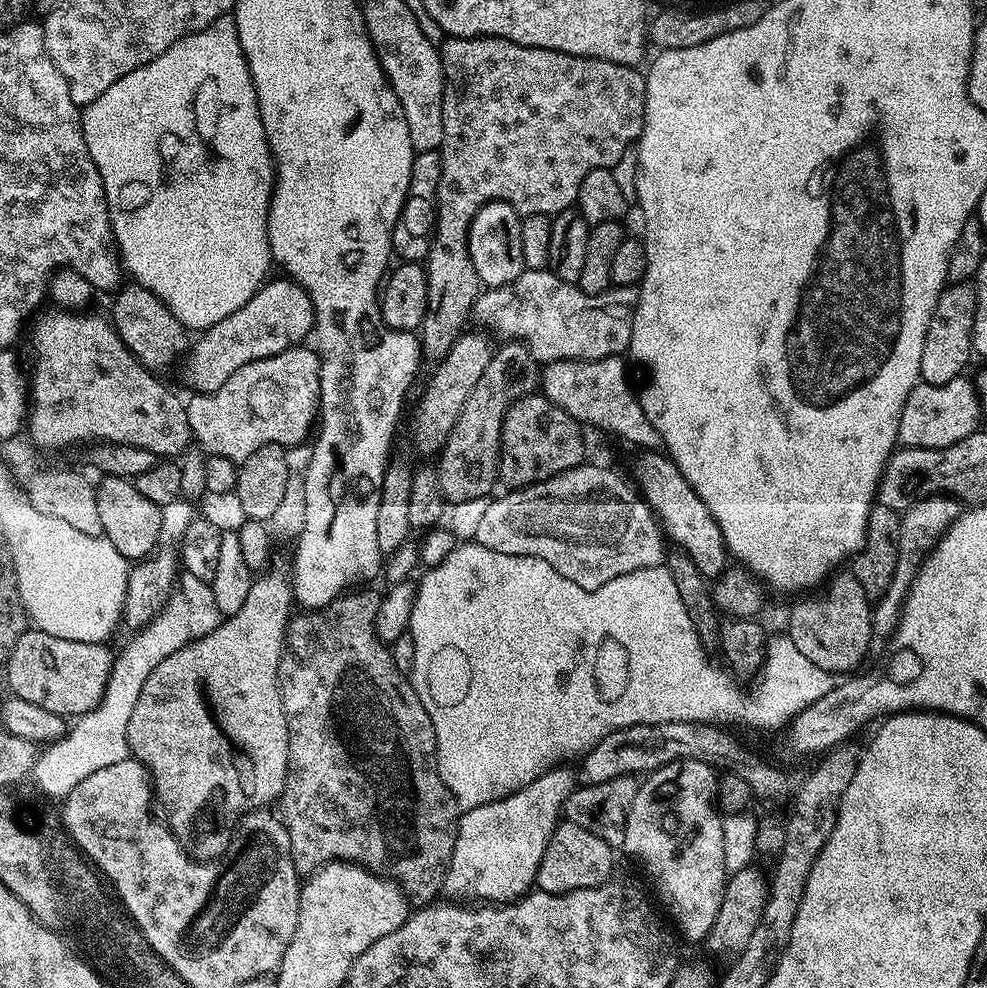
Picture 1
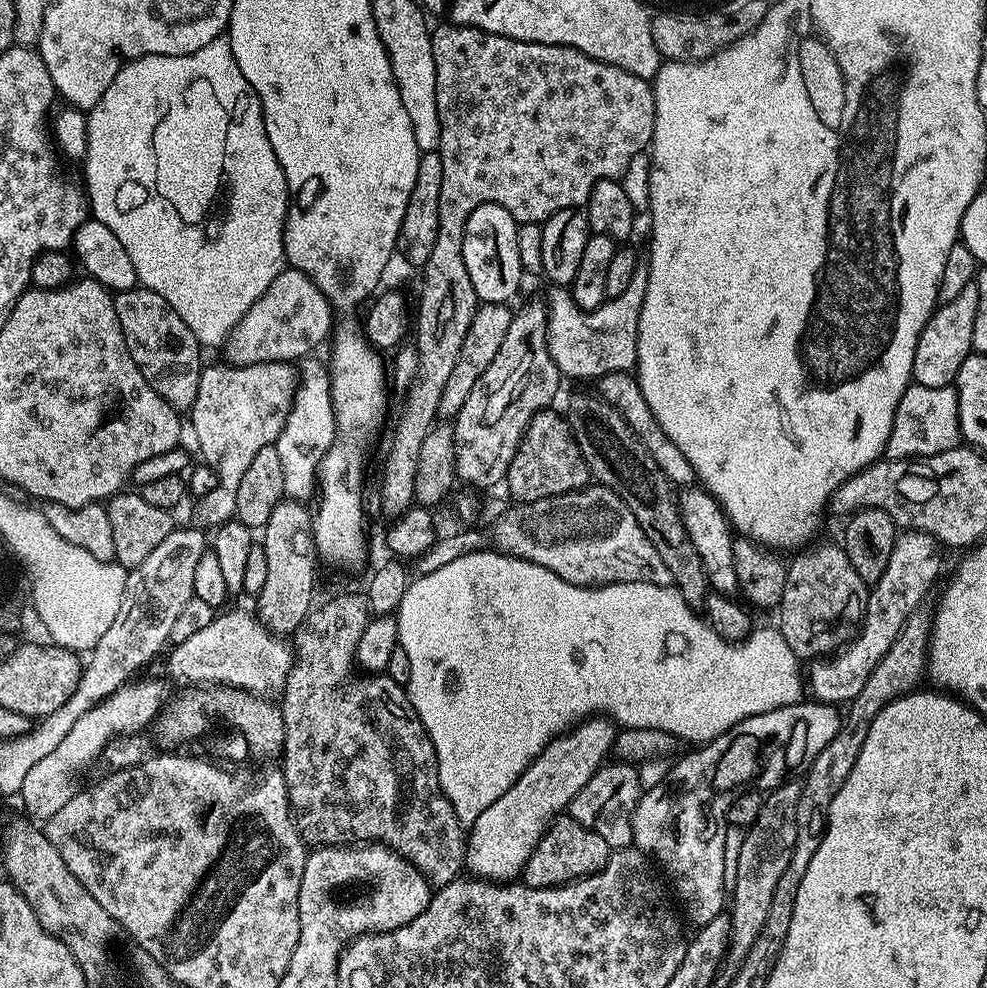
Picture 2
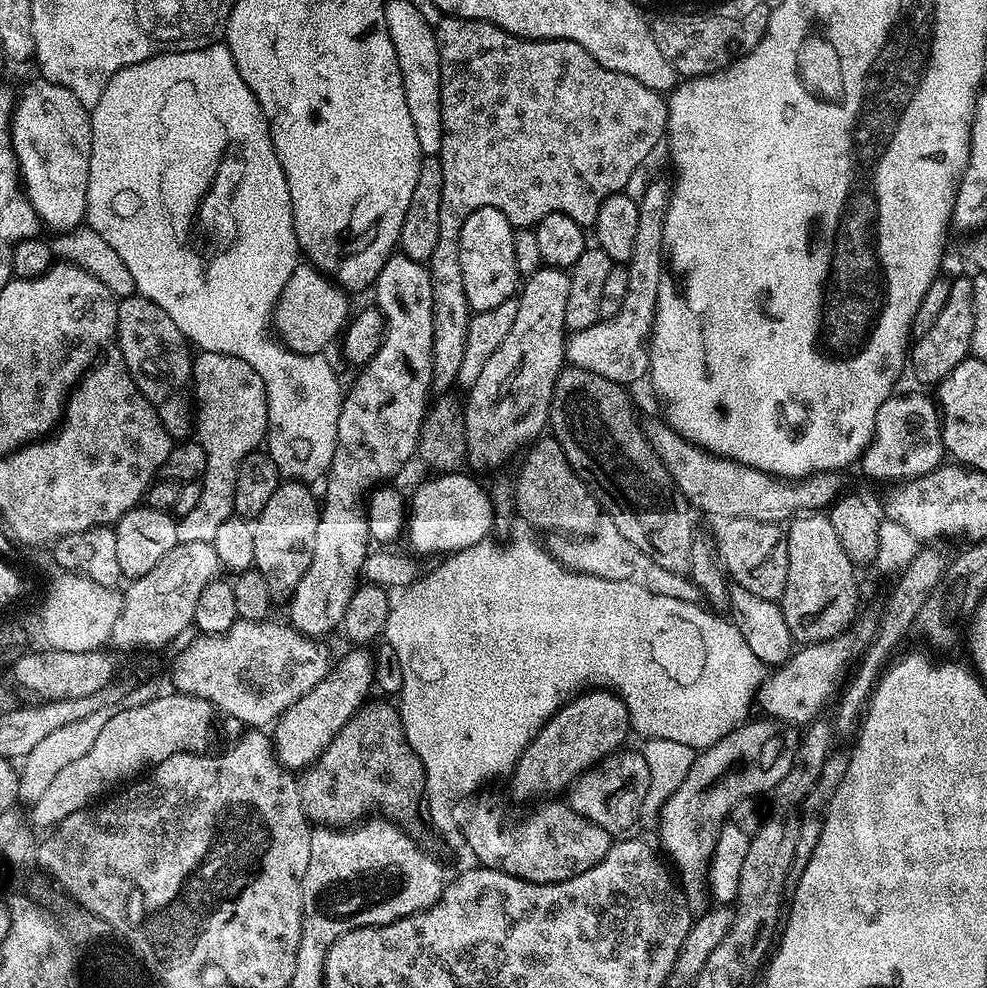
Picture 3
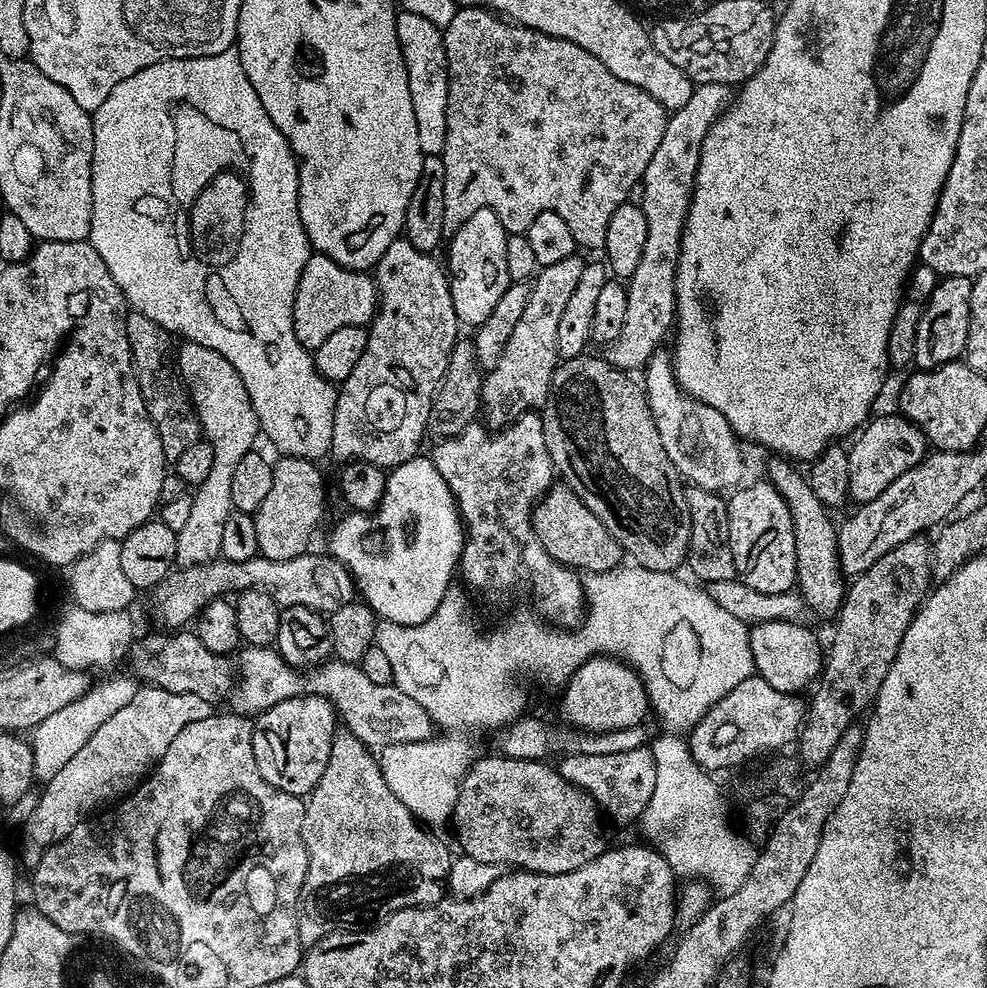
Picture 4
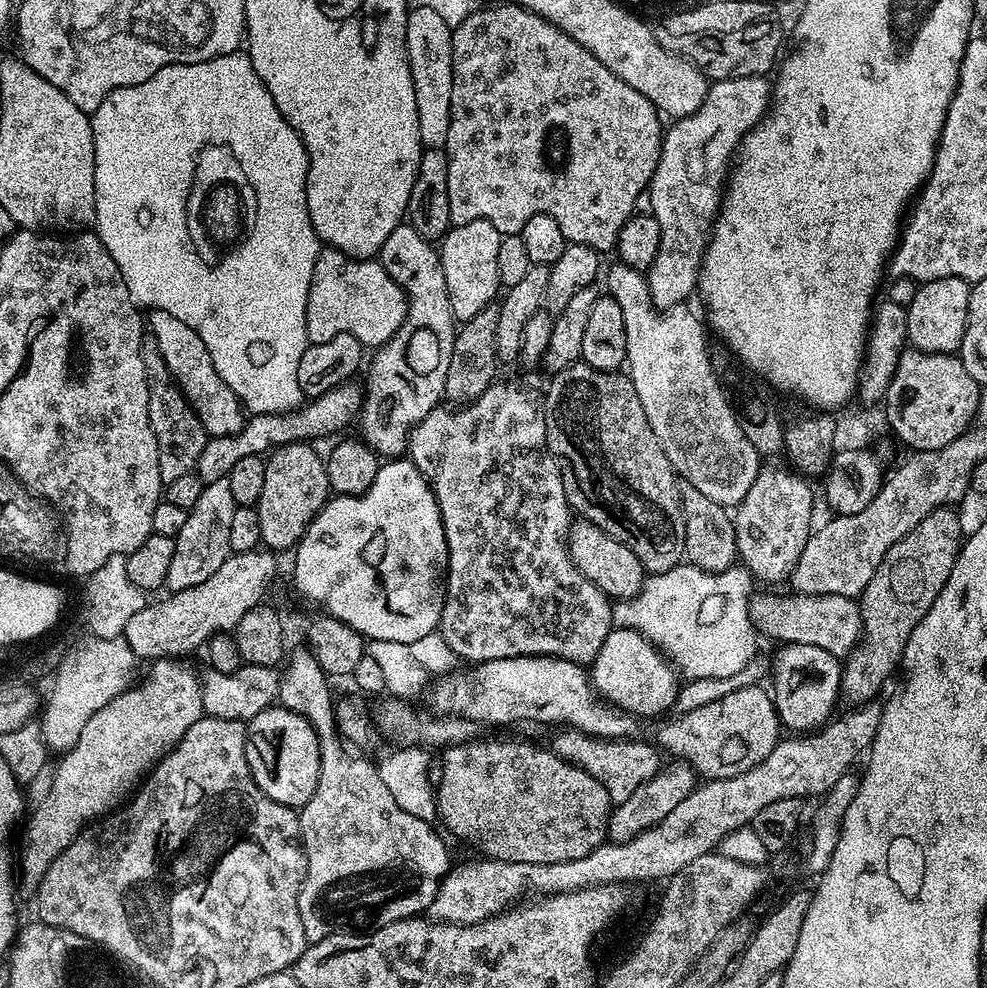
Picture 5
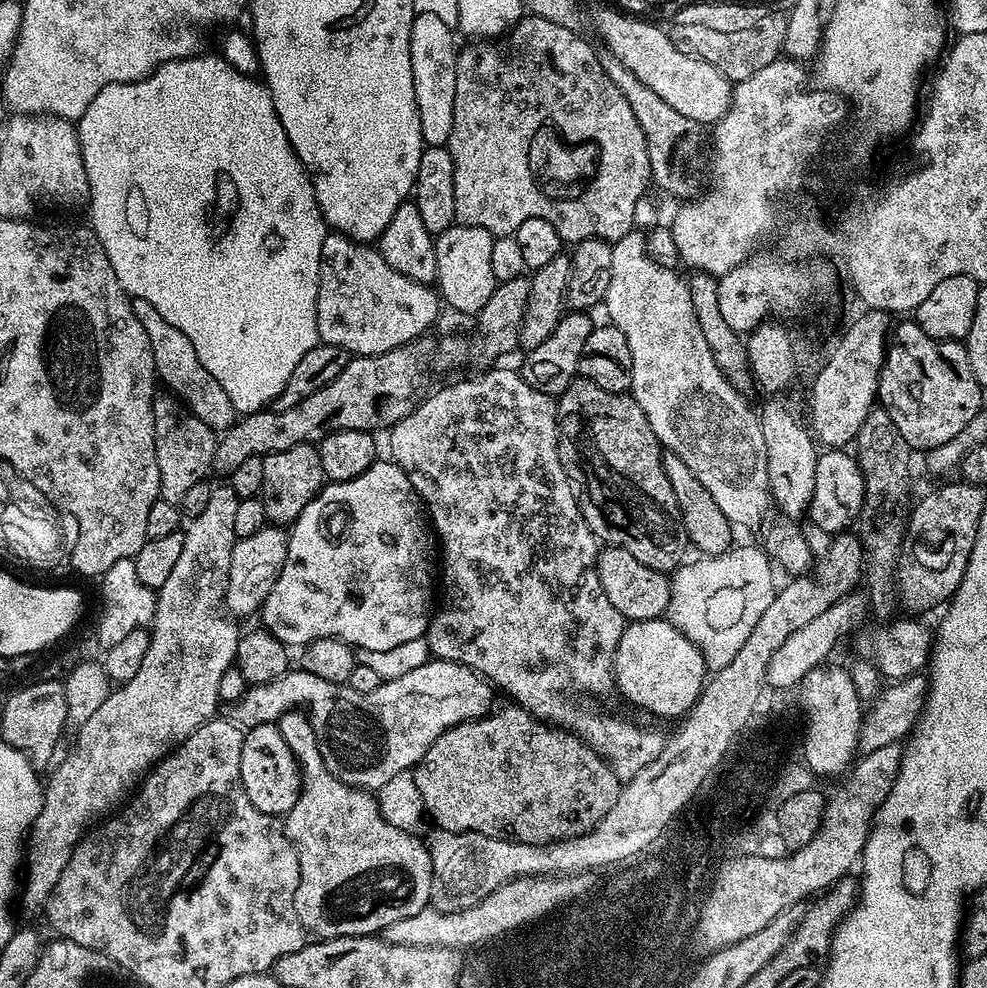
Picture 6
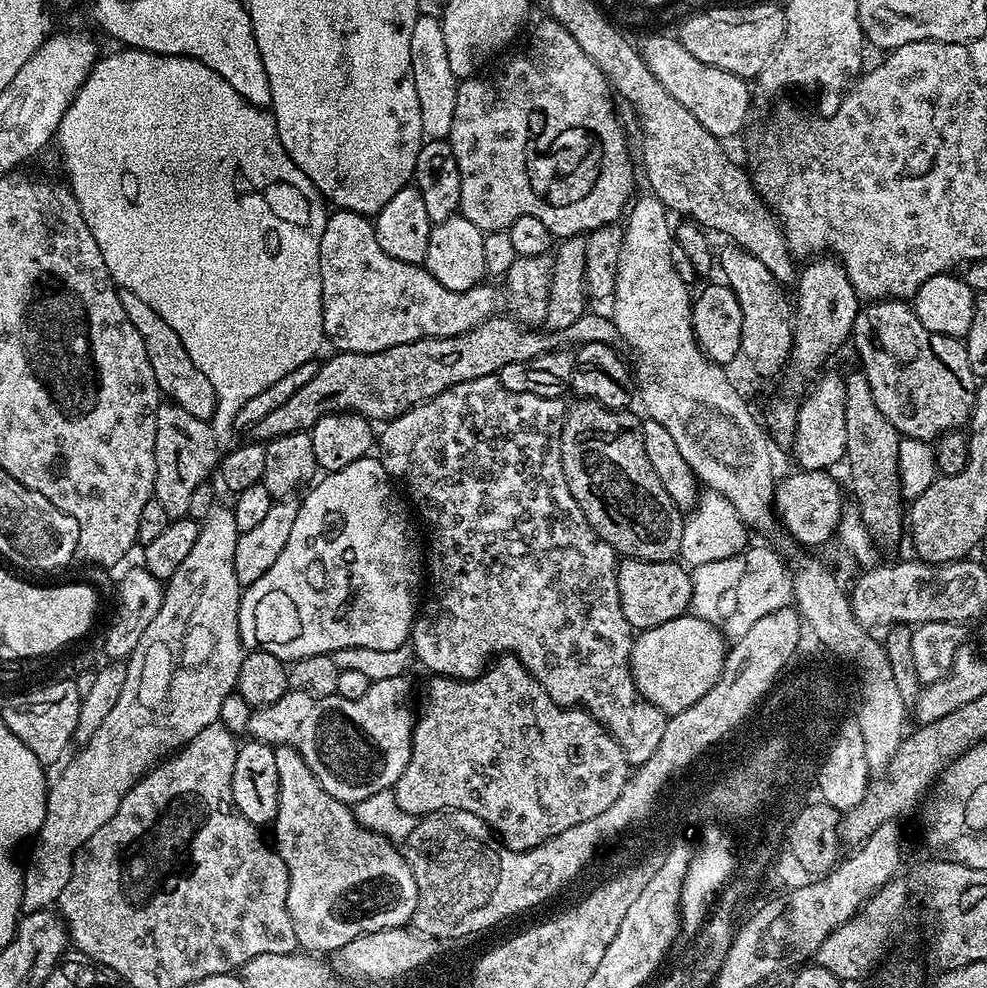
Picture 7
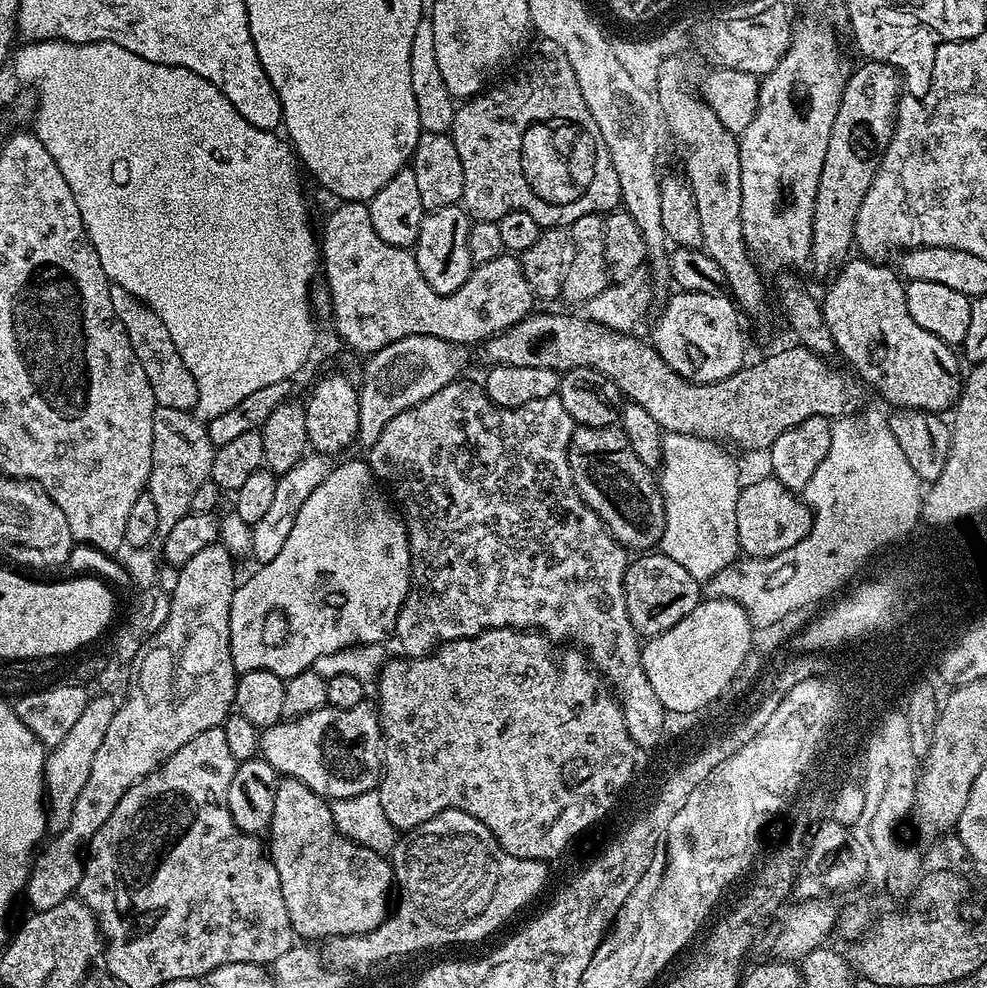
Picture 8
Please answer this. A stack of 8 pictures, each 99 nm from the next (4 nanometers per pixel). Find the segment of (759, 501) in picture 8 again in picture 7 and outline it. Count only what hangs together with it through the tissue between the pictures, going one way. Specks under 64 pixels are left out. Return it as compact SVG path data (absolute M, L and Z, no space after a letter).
M796 470L793 476L777 483L774 488L774 512L784 528L800 544L824 544L833 539L840 527L840 518L846 511L840 488L831 471L806 472Z

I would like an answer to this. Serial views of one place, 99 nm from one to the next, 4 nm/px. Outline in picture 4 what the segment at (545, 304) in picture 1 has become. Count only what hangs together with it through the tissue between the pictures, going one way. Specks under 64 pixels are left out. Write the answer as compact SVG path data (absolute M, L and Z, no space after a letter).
M695 85L690 94L690 102L669 115L666 134L662 134L662 142L658 142L658 150L654 150L650 166L646 166L646 174L638 192L638 203L646 214L646 246L642 249L638 270L634 270L627 285L628 309L622 334L618 334L616 341L606 348L606 358L616 368L643 369L649 358L663 345L660 343L663 342L664 335L673 331L676 317L676 263L692 191L696 185L700 147L710 126L727 109L729 103L729 85Z

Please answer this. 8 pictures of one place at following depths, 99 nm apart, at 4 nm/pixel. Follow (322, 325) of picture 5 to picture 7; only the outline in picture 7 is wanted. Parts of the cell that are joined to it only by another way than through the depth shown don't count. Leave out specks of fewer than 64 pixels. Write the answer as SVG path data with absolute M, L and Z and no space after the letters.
M336 210L329 215L326 222L326 230L322 230L320 273L322 274L322 322L324 323L324 335L327 343L329 345L333 344L333 349L336 352L381 352L382 350L390 350L394 346L409 344L415 340L427 340L430 336L457 336L463 332L474 330L474 326L486 322L497 311L496 292L488 285L488 282L478 283L470 290L462 290L461 292L458 290L446 290L446 286L442 286L442 282L438 282L430 275L427 268L419 264L403 264L394 258L390 258L390 254L386 254L382 250L382 246L378 246L378 238L376 237L373 221L357 212Z

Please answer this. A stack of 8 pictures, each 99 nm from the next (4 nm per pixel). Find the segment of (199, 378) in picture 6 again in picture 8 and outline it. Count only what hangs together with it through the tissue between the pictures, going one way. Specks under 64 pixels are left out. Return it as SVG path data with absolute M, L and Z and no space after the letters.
M112 284L110 303L114 305L114 314L118 314L122 326L126 326L130 346L134 346L138 362L142 362L146 378L150 378L150 390L154 390L157 405L192 412L198 402L198 382L194 382L194 374L186 370L186 362L182 362L174 342L170 342L170 334L162 318L158 318L158 314L154 314L154 310L147 308L137 296L130 294L130 290L122 290L122 286L117 284Z

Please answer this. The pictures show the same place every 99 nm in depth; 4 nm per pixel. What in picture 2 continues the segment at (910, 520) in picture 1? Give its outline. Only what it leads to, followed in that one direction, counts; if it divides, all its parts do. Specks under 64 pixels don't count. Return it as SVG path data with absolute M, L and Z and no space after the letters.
M908 530L897 535L896 545L890 554L890 562L886 562L886 570L882 573L882 578L878 578L876 584L871 585L868 590L868 601L864 611L864 620L860 623L860 631L844 645L843 648L831 653L827 658L817 658L811 661L809 670L806 672L806 688L812 691L811 699L821 704L831 704L833 706L847 705L849 701L855 699L858 694L862 694L862 686L866 686L866 678L874 674L874 666L886 658L886 650L894 646L894 638L902 634L902 626L906 626L906 618L914 614L914 610L925 603L928 591L932 588L932 583L940 576L940 560L936 557L938 542L930 534L919 530Z

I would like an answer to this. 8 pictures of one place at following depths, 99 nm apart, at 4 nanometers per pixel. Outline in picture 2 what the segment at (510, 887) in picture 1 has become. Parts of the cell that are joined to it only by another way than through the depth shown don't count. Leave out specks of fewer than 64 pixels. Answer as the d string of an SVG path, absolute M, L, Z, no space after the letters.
M601 715L593 716L586 720L581 720L575 728L570 728L560 736L555 736L545 748L540 751L540 756L534 758L534 762L524 771L518 778L518 782L514 782L514 786L510 786L510 790L506 790L506 794L502 794L502 798L498 798L498 802L494 802L494 806L486 806L486 810L482 810L482 814L478 814L476 821L470 826L470 831L466 836L466 868L473 877L483 878L486 880L494 880L497 882L512 882L523 873L526 862L530 858L530 854L534 854L534 850L538 846L538 842L548 832L548 827L552 825L553 820L561 815L567 809L568 803L574 798L574 794L578 794L578 790L582 790L582 786L586 786L586 782L590 782L590 778L594 778L594 774L609 759L610 753L613 751L613 744L618 733L618 728L611 719Z

